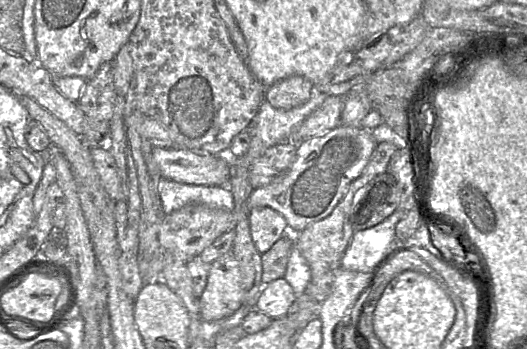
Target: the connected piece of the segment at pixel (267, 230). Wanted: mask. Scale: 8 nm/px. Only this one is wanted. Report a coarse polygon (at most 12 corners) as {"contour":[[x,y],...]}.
{"contour":[[269,207],[249,212],[252,241],[266,253],[290,233],[286,219]]}

